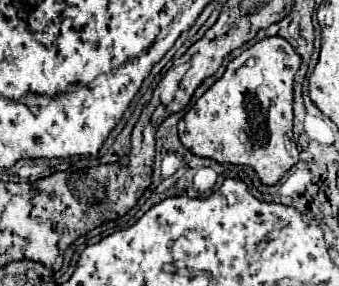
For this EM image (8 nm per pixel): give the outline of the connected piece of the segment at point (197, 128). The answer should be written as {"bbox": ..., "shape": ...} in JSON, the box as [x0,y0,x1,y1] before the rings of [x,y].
{"bbox":[178,37,300,185],"shape":[[[266,37],[240,53],[226,67],[226,73],[196,101],[194,115],[186,113],[178,123],[180,143],[198,157],[208,157],[220,165],[248,165],[264,185],[274,185],[298,163],[298,149],[292,139],[292,83],[300,67],[300,55],[282,37]]]}

